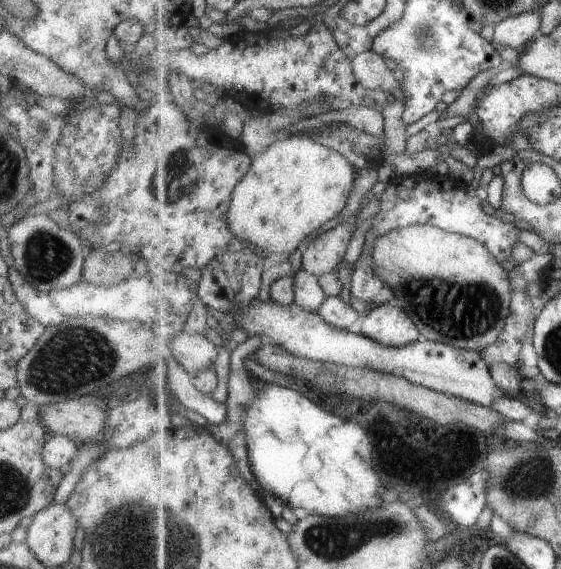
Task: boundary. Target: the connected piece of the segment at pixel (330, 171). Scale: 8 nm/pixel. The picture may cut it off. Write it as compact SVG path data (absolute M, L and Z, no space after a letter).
M295 135L276 140L253 159L248 176L236 188L230 223L238 237L259 245L265 251L265 257L272 253L292 254L301 247L301 243L306 241L310 233L339 216L349 203L359 171L346 153L332 149L310 136Z

